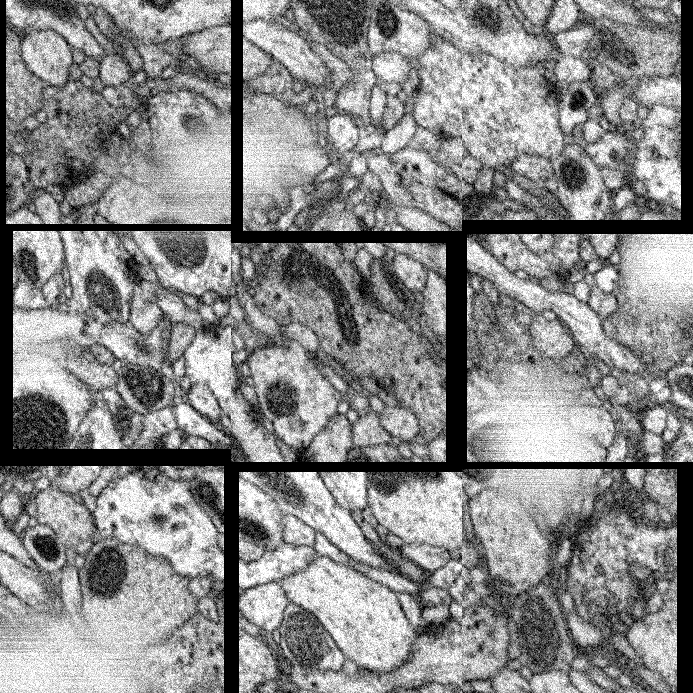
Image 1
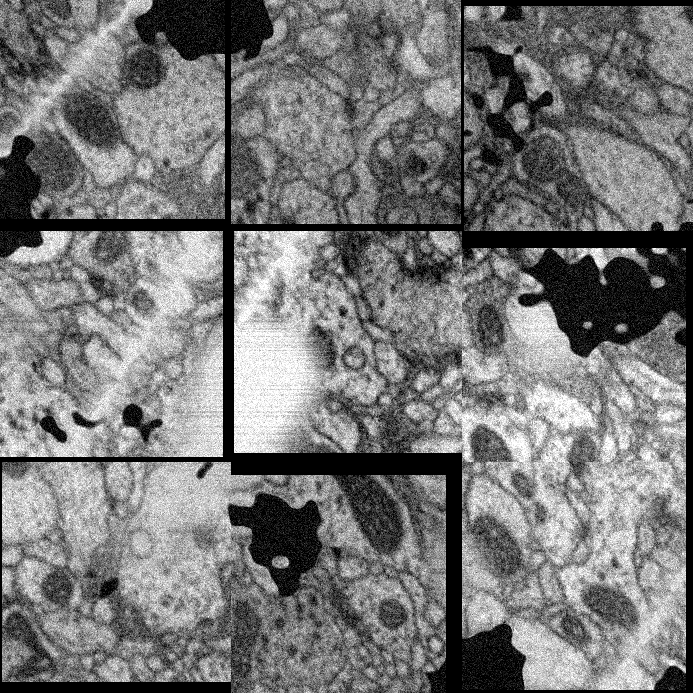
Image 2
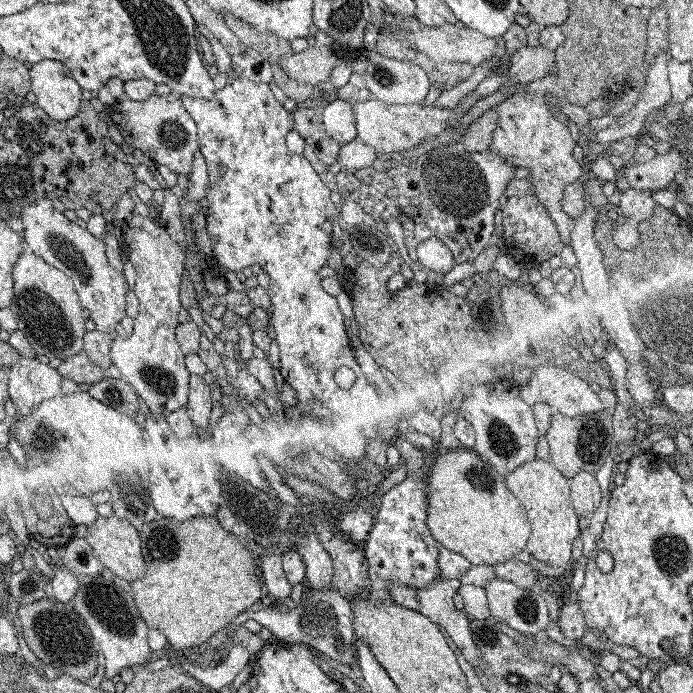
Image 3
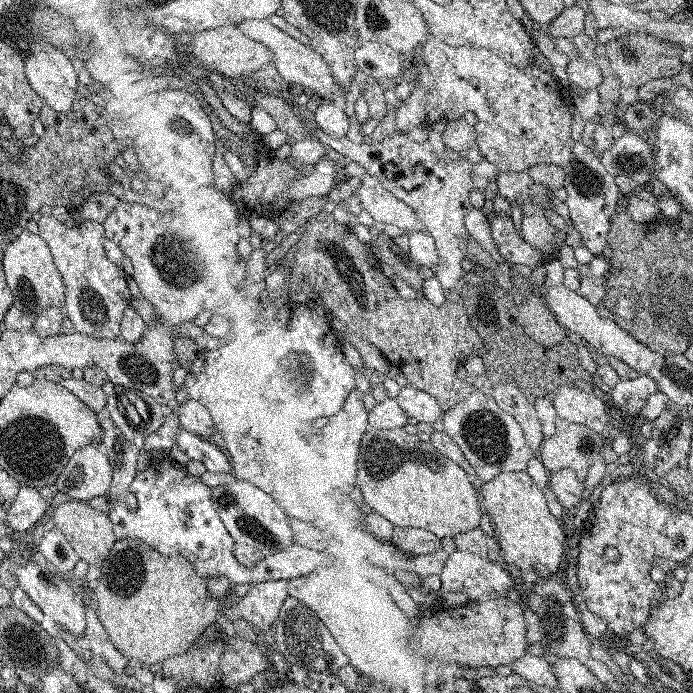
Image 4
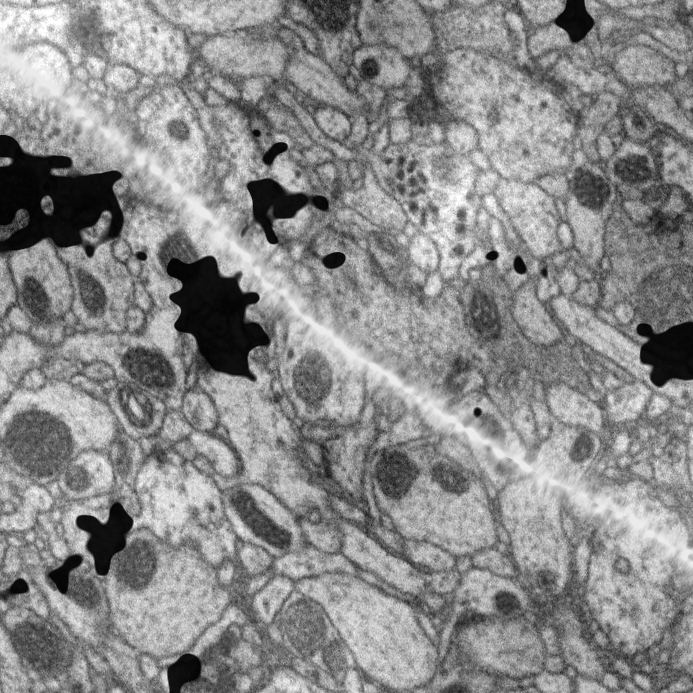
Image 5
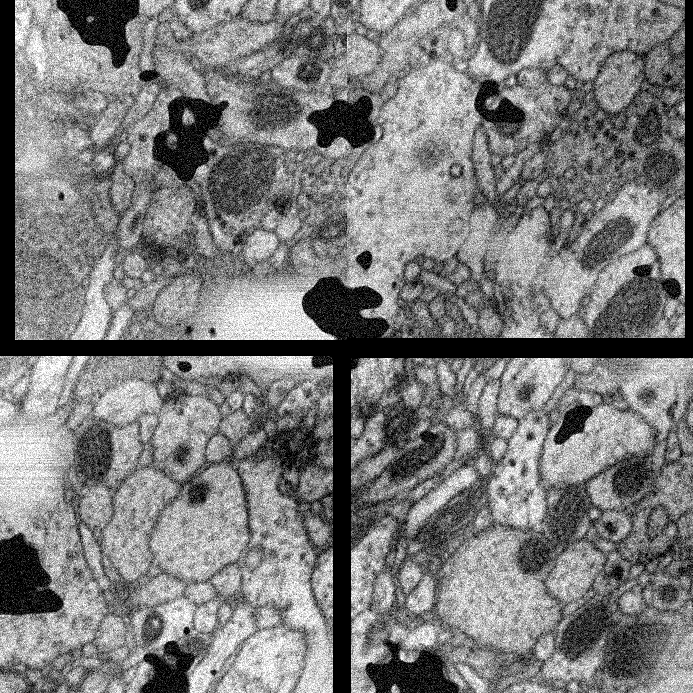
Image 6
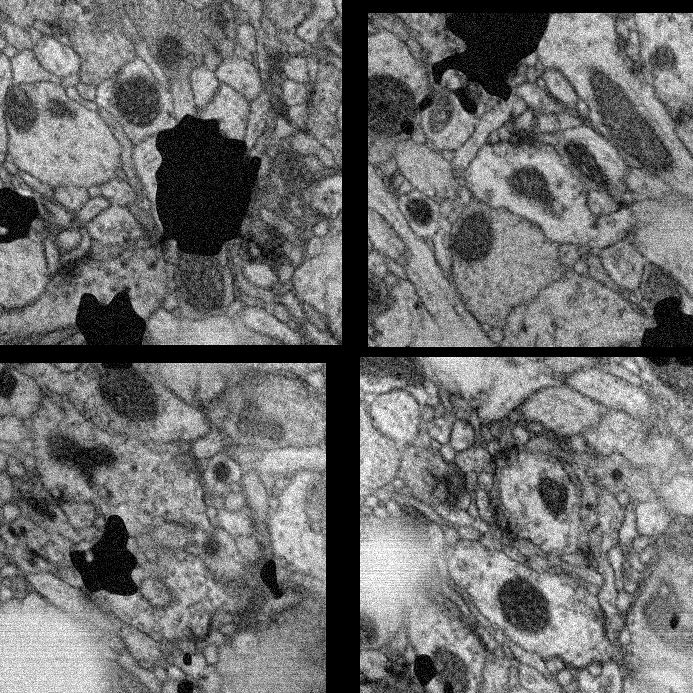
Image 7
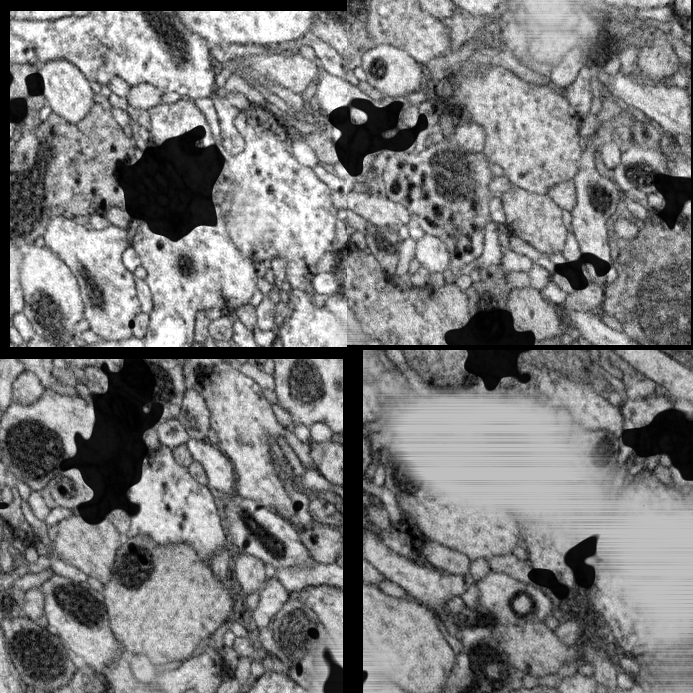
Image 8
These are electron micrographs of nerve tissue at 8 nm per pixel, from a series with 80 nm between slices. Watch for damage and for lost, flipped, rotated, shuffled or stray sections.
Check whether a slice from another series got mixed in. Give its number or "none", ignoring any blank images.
none

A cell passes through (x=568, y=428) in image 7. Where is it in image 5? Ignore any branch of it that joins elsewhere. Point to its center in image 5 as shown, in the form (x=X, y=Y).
(x=231, y=57)

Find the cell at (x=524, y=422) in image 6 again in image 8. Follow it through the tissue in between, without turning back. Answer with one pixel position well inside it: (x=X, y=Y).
(x=169, y=506)

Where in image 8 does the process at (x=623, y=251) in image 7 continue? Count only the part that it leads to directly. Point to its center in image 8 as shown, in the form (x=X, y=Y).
(x=274, y=596)

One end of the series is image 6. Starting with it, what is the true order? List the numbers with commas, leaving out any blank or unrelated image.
6, 3, 2, 8, 5, 4, 1, 7

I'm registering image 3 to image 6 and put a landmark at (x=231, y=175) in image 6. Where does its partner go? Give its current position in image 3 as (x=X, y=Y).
(x=469, y=184)

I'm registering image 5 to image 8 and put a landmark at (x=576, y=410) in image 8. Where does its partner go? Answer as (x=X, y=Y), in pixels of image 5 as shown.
(x=554, y=403)

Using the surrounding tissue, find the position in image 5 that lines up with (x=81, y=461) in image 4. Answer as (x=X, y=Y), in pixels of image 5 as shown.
(x=83, y=457)

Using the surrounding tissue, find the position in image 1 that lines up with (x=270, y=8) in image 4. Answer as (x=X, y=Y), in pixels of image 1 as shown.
(x=286, y=16)

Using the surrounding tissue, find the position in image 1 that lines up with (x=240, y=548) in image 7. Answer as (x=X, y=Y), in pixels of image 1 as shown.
(x=595, y=174)

